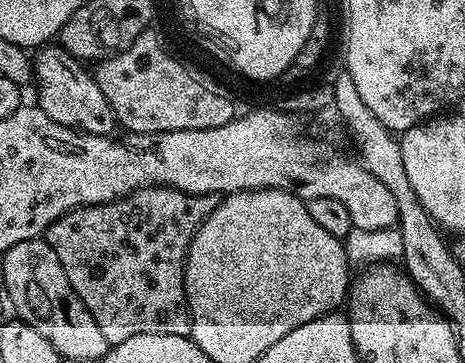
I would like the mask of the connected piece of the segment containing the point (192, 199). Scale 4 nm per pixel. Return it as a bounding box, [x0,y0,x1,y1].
[46,186,221,346]

